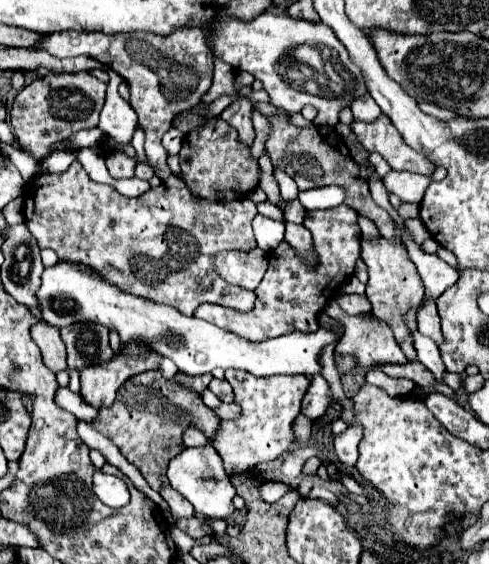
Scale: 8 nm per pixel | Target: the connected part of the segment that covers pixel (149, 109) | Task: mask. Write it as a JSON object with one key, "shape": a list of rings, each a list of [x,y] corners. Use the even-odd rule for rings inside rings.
{"shape":[[[65,30],[59,34],[49,34],[43,38],[43,46],[35,48],[45,48],[49,54],[55,58],[71,58],[71,56],[91,56],[105,64],[107,68],[113,68],[117,74],[125,78],[131,90],[131,106],[139,114],[139,126],[145,132],[145,152],[147,158],[159,166],[159,176],[167,178],[169,176],[169,166],[167,166],[167,152],[161,146],[161,138],[169,128],[169,122],[179,114],[181,110],[191,110],[193,106],[199,104],[201,96],[209,90],[213,82],[213,58],[211,50],[203,38],[201,30],[179,30],[179,34],[171,34],[167,38],[159,38],[157,34],[101,34],[101,32],[75,32],[75,30]]]}

